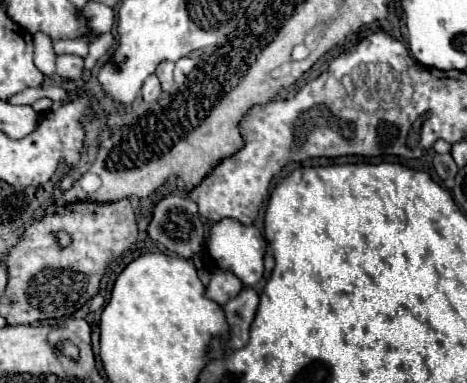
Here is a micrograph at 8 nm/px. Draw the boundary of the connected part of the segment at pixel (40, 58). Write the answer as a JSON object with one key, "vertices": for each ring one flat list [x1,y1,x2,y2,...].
{"vertices":[[37,32,33,36,35,42,35,66,45,74,45,76,53,76,55,74,55,52,53,52,53,40,41,32]]}

